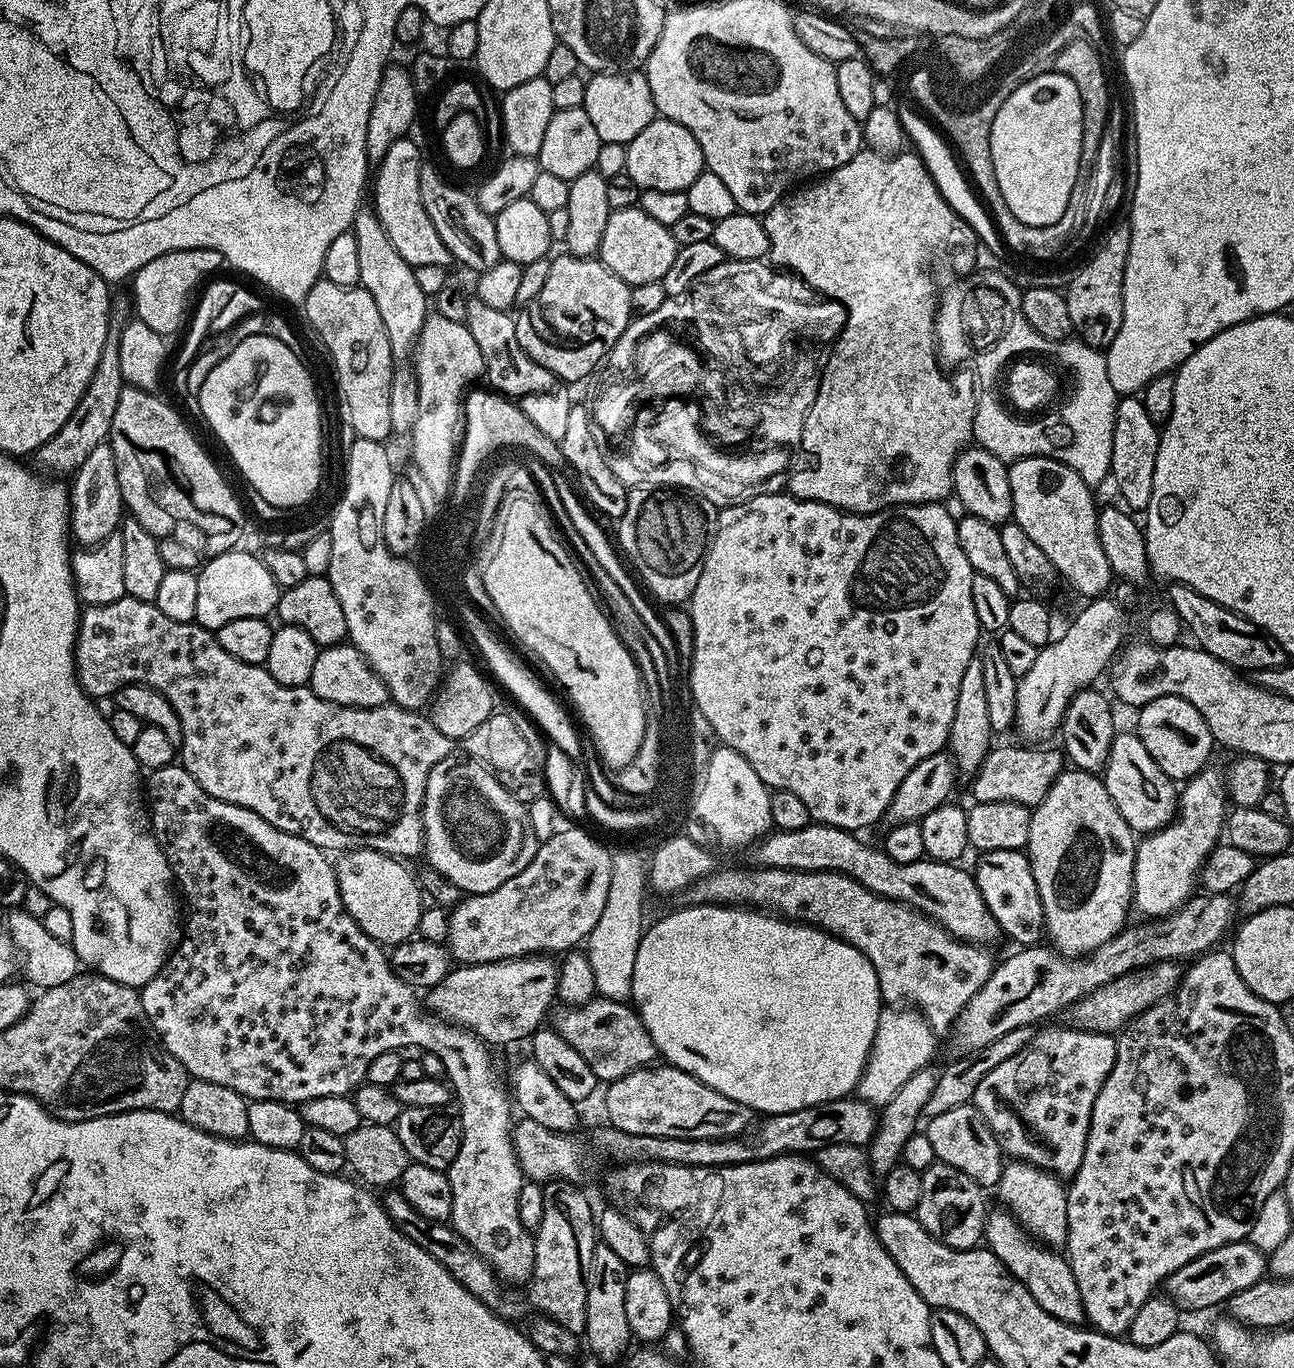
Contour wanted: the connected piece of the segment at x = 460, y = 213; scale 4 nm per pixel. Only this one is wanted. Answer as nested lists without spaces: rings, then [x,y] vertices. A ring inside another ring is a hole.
[[[428,162],[421,163],[418,190],[422,194],[422,206],[426,206],[426,214],[430,214],[430,222],[434,222],[434,230],[438,230],[438,238],[446,242],[446,250],[450,250],[453,261],[458,265],[465,264],[479,274],[490,270],[502,259],[498,246],[496,221],[485,212],[480,211],[475,195],[471,191],[463,192],[455,188],[448,180],[440,177],[440,172]]]

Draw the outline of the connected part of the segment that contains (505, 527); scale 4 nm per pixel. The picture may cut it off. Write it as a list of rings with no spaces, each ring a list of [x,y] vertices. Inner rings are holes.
[[[508,500],[497,510],[493,533],[488,543],[483,545],[485,552],[482,575],[486,594],[490,594],[494,606],[498,606],[498,614],[502,614],[504,628],[512,631],[515,639],[526,642],[550,673],[568,691],[574,707],[580,711],[588,732],[592,735],[595,751],[609,769],[624,768],[638,752],[638,746],[644,737],[646,712],[644,712],[645,693],[640,683],[640,671],[626,646],[618,638],[612,628],[612,621],[602,614],[600,605],[586,590],[586,582],[582,582],[582,574],[574,570],[570,558],[566,558],[566,550],[558,546],[554,533],[550,530],[550,522],[546,510],[536,504],[528,504],[528,500]]]

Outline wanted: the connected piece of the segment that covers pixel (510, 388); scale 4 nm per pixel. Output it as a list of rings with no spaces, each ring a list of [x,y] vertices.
[[[475,298],[469,299],[467,303],[464,323],[474,337],[478,350],[482,350],[484,376],[491,391],[509,398],[519,398],[539,392],[551,392],[557,387],[558,381],[554,373],[546,370],[546,366],[538,366],[538,362],[534,362],[534,358],[530,358],[530,354],[526,354],[522,346],[518,346],[516,322],[511,311],[493,310],[486,306],[486,302]]]

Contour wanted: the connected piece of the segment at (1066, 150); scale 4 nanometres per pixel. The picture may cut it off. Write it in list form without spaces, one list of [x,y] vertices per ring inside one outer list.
[[[1053,70],[1028,76],[1017,84],[990,126],[990,158],[994,178],[1010,214],[1031,228],[1050,226],[1062,218],[1070,192],[1078,184],[1082,153],[1082,101],[1074,82]]]

